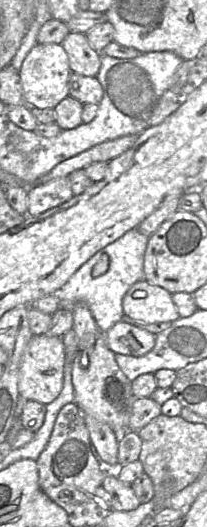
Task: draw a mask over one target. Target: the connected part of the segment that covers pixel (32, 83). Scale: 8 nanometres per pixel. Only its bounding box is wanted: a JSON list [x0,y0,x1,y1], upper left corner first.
[19,43,71,109]

